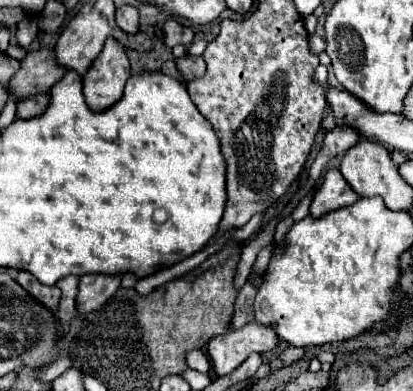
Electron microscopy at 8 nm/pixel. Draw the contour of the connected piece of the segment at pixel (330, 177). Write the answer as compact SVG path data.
M328 169L320 187L314 193L314 201L310 205L310 213L314 217L324 215L326 211L334 211L340 207L346 207L350 203L356 203L360 199L358 193L350 189L346 179L338 169Z

